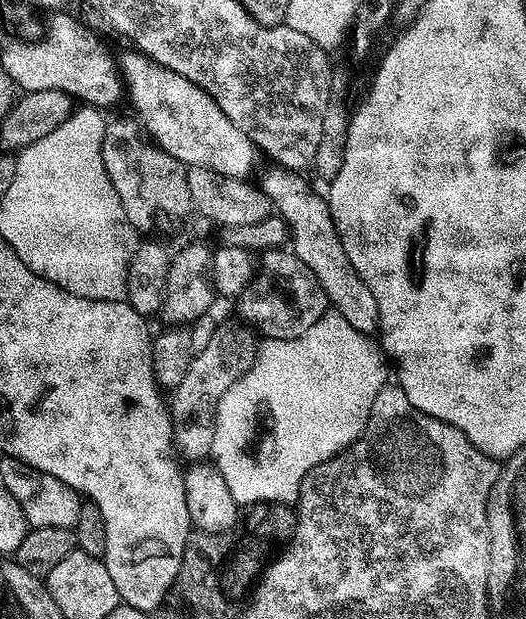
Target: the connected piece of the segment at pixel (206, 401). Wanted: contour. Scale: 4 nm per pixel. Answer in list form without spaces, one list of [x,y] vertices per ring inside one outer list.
[[[244,323],[236,324],[218,324],[207,347],[194,352],[187,375],[183,375],[183,383],[172,390],[167,408],[169,418],[173,420],[173,448],[182,462],[201,463],[212,454],[213,420],[219,399],[223,399],[226,391],[252,367],[257,358],[259,341],[254,330]]]

